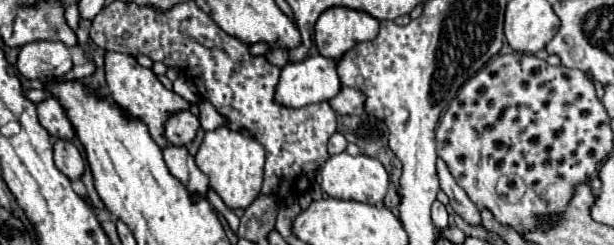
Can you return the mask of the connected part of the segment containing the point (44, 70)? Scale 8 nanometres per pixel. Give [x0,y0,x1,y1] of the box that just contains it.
[17,40,73,80]

